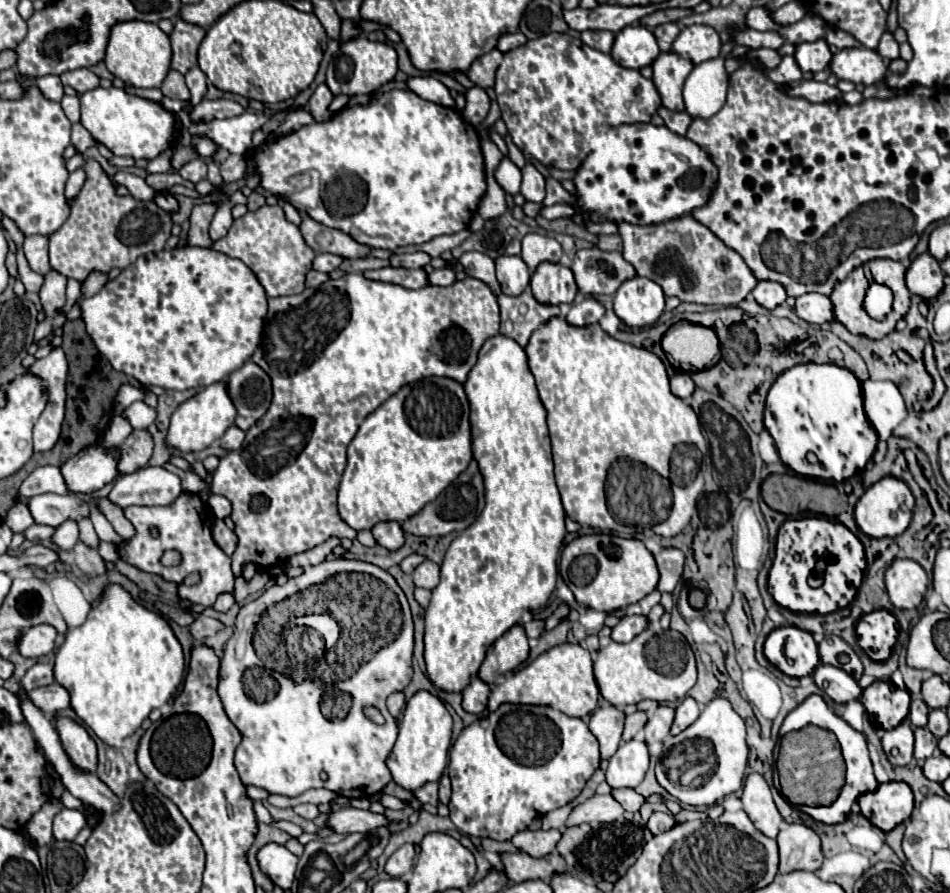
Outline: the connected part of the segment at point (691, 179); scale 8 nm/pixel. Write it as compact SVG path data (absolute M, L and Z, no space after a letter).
M622 125L610 131L608 151L594 151L578 169L574 185L578 209L590 213L590 221L630 221L652 225L670 221L706 203L704 191L712 189L718 169L698 145L670 133L666 127Z

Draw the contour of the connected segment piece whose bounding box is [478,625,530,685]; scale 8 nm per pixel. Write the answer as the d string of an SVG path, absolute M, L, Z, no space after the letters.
M514 625L488 649L486 659L478 671L478 677L492 685L498 679L498 675L520 667L528 659L528 651L530 649L524 629L520 625Z

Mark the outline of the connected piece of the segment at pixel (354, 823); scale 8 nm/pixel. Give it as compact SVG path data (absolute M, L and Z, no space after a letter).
M342 807L340 811L332 811L328 817L328 827L336 833L368 833L378 827L388 827L390 821L386 815L362 811L354 807Z

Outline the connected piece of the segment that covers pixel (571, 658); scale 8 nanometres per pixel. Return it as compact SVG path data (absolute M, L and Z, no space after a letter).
M564 643L542 653L538 659L534 659L520 671L508 673L500 683L496 683L488 699L488 709L496 711L502 703L548 705L552 709L566 713L568 717L584 717L596 709L598 697L600 691L594 681L590 653L582 649L582 645Z

